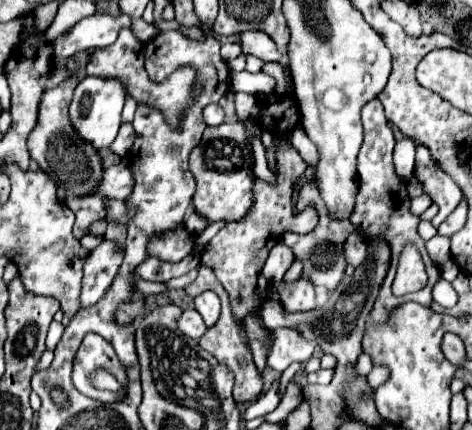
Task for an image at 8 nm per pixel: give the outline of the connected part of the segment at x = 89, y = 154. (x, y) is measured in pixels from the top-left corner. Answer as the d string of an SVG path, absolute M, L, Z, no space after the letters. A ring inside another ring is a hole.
M70 73L60 85L54 89L46 89L38 109L38 123L28 137L28 151L32 159L38 161L40 169L48 173L52 181L56 181L66 195L90 195L102 183L104 167L98 155L98 149L76 135L76 129L68 117L68 107L72 103L74 89L78 87L80 79Z

